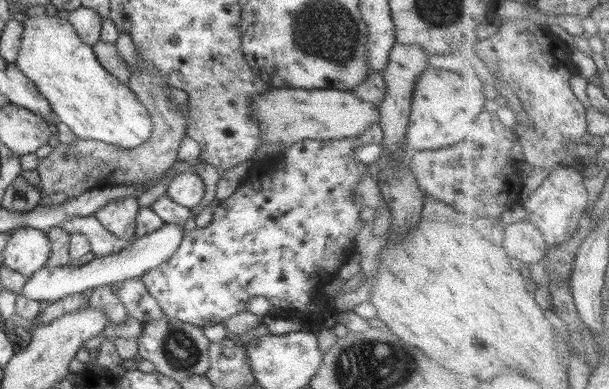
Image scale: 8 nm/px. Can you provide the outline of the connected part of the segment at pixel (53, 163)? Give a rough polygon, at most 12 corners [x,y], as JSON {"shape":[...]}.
{"shape":[[143,56],[127,86],[151,137],[134,149],[77,137],[40,159],[42,196],[155,185],[186,134],[167,80]]}

